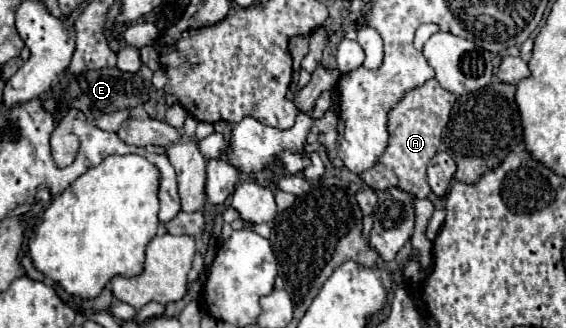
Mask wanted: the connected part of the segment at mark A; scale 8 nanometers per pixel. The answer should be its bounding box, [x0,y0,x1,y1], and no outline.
[361,80,455,198]

